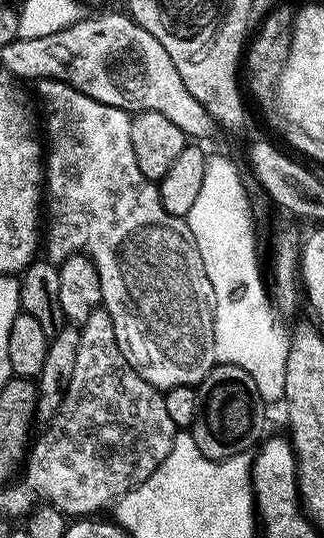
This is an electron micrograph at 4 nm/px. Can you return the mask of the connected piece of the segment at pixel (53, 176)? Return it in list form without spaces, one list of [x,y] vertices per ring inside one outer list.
[[[40,80],[39,101],[42,116],[45,118],[45,257],[52,263],[61,263],[71,253],[84,253],[97,267],[101,279],[102,308],[107,310],[109,319],[113,319],[113,331],[117,335],[117,347],[121,347],[121,355],[153,388],[166,391],[173,387],[198,386],[200,381],[209,375],[216,365],[215,355],[215,296],[213,283],[209,283],[209,275],[205,275],[205,263],[201,263],[201,251],[197,251],[197,239],[193,239],[193,231],[189,231],[186,220],[169,215],[165,207],[161,207],[159,187],[150,181],[137,167],[137,155],[133,155],[133,135],[131,134],[132,114],[117,107],[106,106],[91,99],[89,95],[75,90],[69,83],[56,80]]]

